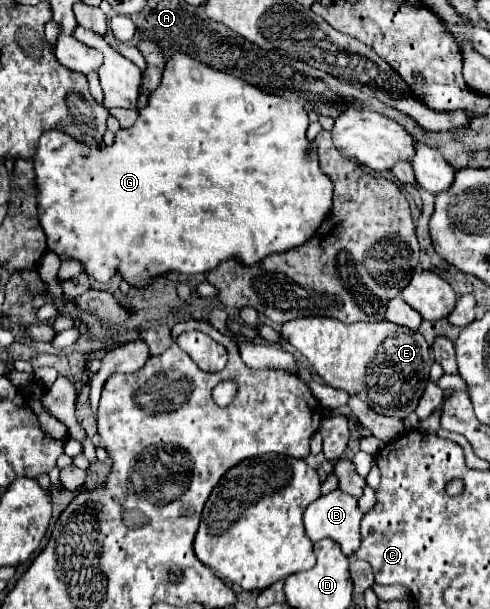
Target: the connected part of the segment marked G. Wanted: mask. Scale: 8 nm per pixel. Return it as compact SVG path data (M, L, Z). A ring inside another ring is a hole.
M174 53L166 63L162 83L154 93L150 93L148 105L140 109L136 123L128 129L120 129L110 147L80 145L80 141L68 137L68 133L60 133L58 129L50 129L44 133L44 137L40 137L36 157L32 157L32 161L36 173L36 189L40 189L40 225L44 225L44 233L48 237L48 249L62 261L74 259L82 263L86 275L98 283L108 283L114 273L118 273L128 285L146 289L154 279L172 271L186 275L206 273L232 257L244 265L254 265L272 253L284 253L284 249L304 245L304 241L316 233L320 221L328 217L328 209L332 207L332 179L322 173L316 161L316 149L312 149L312 141L306 137L308 127L307 111L298 102L286 101L280 95L262 93L262 89L240 81L240 77L232 77L230 73L220 73L208 65L200 65L186 53Z

